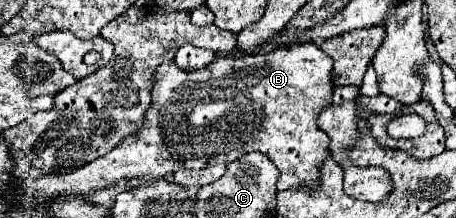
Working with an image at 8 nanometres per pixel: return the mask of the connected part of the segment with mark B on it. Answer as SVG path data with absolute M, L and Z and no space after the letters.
M314 42L294 44L294 46L286 46L286 48L274 48L272 52L264 52L264 54L258 52L258 54L250 54L250 56L238 56L238 58L216 58L212 64L208 64L206 68L196 70L196 72L184 72L184 70L176 68L174 62L168 62L168 64L164 62L156 70L154 88L152 88L152 106L146 112L144 124L142 124L138 134L128 136L118 148L114 148L106 156L96 158L94 162L90 162L90 164L86 164L86 166L82 166L82 168L74 170L74 172L48 174L48 176L40 176L36 180L30 180L30 182L20 182L18 190L24 190L24 196L32 198L34 202L36 200L44 202L44 200L50 200L50 198L56 198L56 196L88 194L92 190L100 190L100 188L106 188L106 186L112 186L112 184L118 184L118 182L124 182L124 180L130 180L130 178L138 178L138 176L154 176L156 178L156 176L170 176L180 168L184 168L184 170L200 170L200 168L206 168L206 166L212 166L212 164L230 164L230 162L242 158L248 152L262 152L278 166L278 170L280 170L280 177L276 183L278 191L288 190L288 188L302 188L302 186L304 188L318 188L320 186L320 164L330 156L330 148L328 148L330 144L328 144L328 136L316 126L316 116L322 112L322 108L332 104L330 72L332 72L332 58L328 58L326 52L322 52Z

